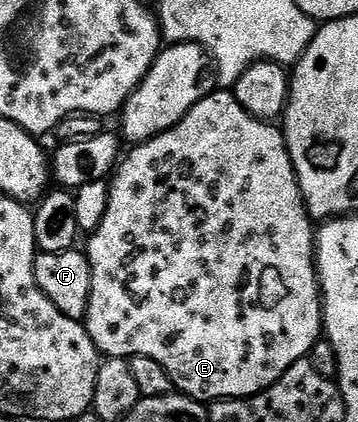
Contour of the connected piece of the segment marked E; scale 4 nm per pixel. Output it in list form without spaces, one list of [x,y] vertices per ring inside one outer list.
[[[225,88],[214,89],[212,94],[208,94],[203,100],[199,100],[189,111],[187,116],[183,116],[183,120],[179,120],[177,126],[172,126],[167,132],[156,134],[154,138],[149,139],[132,147],[133,151],[126,153],[120,159],[119,165],[116,167],[115,173],[112,175],[111,181],[108,183],[109,199],[107,200],[107,208],[103,212],[103,220],[99,220],[99,228],[95,228],[88,235],[89,247],[87,253],[89,255],[89,263],[91,264],[91,296],[87,304],[87,312],[83,319],[85,331],[91,336],[91,340],[96,344],[98,351],[105,358],[128,358],[130,360],[139,356],[147,356],[151,360],[155,360],[155,364],[163,364],[163,368],[167,372],[167,376],[171,376],[174,387],[180,393],[186,394],[188,398],[195,398],[199,402],[212,404],[218,400],[227,398],[249,398],[252,394],[258,394],[267,389],[271,384],[275,384],[283,376],[283,372],[287,372],[287,368],[291,368],[291,364],[308,359],[309,353],[313,351],[316,342],[322,341],[323,327],[321,324],[321,285],[317,282],[317,247],[315,245],[315,222],[309,217],[309,209],[305,207],[305,197],[299,188],[299,180],[297,173],[293,167],[293,161],[289,155],[289,149],[285,143],[284,133],[280,129],[275,128],[276,125],[270,124],[268,121],[261,121],[256,116],[249,114],[244,110],[243,105],[233,92]]]

